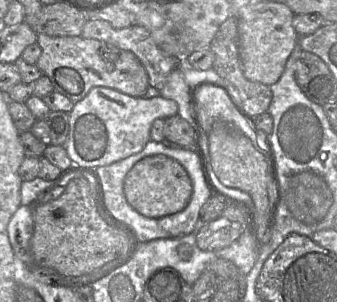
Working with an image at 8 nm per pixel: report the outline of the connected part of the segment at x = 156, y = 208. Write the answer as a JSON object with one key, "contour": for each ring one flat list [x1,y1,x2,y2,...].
{"contour":[[164,154,146,156,135,163,124,179,127,202,140,214,159,219,182,211,192,196,192,182,183,166]]}

